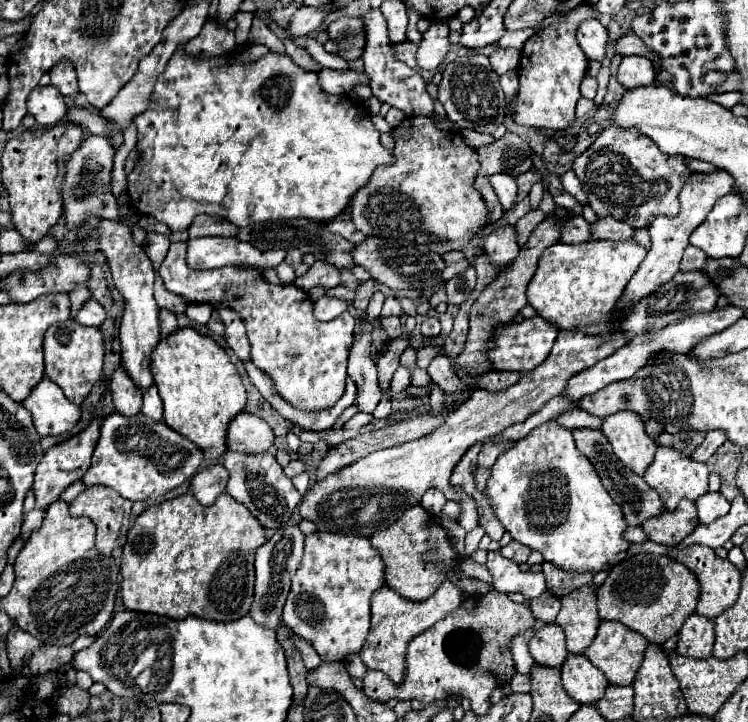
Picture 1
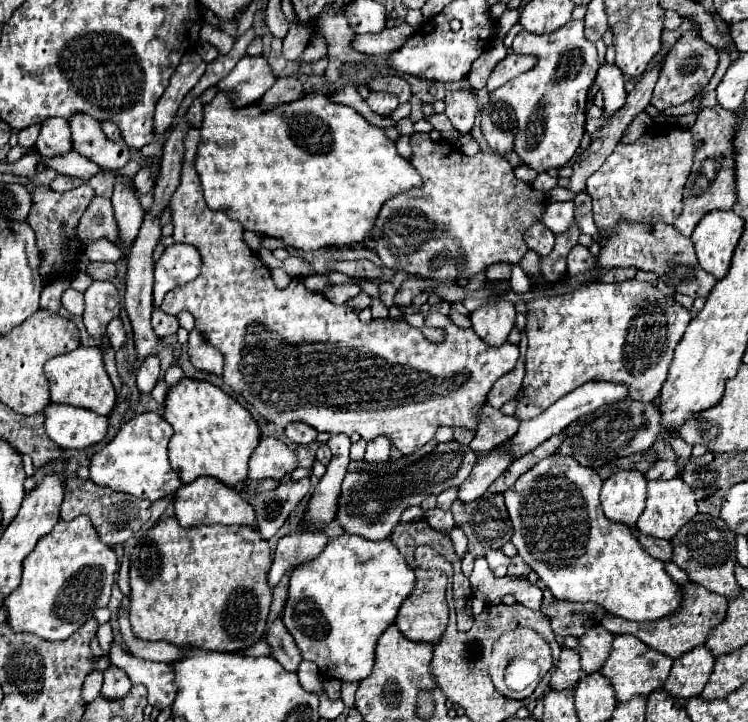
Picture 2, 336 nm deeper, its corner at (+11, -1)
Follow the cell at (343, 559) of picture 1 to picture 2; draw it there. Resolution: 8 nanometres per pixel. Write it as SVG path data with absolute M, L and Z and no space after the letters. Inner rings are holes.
M341 535L329 539L325 551L309 563L291 573L289 581L289 599L283 611L283 623L293 635L303 659L317 663L321 675L335 677L347 683L359 683L369 677L375 663L375 645L381 633L391 627L397 619L399 607L405 597L409 597L415 589L415 573L407 565L405 557L399 549L389 541L369 541L359 535Z

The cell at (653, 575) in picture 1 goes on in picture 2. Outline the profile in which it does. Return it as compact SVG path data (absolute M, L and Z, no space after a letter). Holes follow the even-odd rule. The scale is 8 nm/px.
M685 585L681 587L683 589L683 607L671 615L671 617L665 617L665 619L659 619L659 621L653 621L653 623L633 623L633 621L625 621L621 617L615 617L615 615L605 615L601 625L611 631L613 635L623 635L623 633L629 633L629 635L635 635L637 639L641 639L645 645L649 645L651 649L657 649L659 653L665 653L673 659L681 657L683 653L687 653L689 649L695 649L697 645L705 645L705 637L725 619L725 613L727 613L727 599L717 595L717 593L711 593L707 591L705 587L701 585Z

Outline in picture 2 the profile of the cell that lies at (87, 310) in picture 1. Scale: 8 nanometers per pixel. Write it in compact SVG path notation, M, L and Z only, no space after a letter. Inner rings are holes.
M113 319L113 321L107 325L107 337L109 337L113 349L121 349L121 347L123 347L127 335L125 335L125 329L123 329L121 319Z

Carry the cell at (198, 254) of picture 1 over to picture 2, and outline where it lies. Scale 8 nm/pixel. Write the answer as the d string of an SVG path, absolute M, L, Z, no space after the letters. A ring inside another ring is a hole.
M173 243L155 263L155 289L153 289L153 307L159 307L165 293L175 285L193 281L201 271L201 257L193 245Z

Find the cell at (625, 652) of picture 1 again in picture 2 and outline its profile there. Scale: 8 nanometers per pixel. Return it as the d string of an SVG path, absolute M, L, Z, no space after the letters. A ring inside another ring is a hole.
M617 635L615 641L613 641L613 653L609 655L609 659L605 661L601 673L611 681L611 685L615 687L615 693L617 693L617 699L621 703L627 703L631 697L635 695L649 695L657 689L663 687L663 683L667 681L669 677L669 671L671 671L671 665L673 665L673 659L647 647L643 641L639 641L637 637L633 635Z

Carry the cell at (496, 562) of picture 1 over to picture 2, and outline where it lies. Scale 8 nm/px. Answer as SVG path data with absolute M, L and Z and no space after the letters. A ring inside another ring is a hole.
M489 551L485 555L485 559L489 561L489 567L491 571L497 575L497 577L505 577L507 575L507 567L509 567L509 557L503 555L503 551Z

